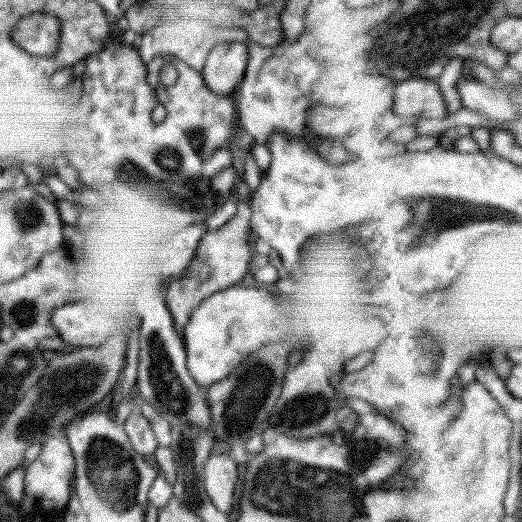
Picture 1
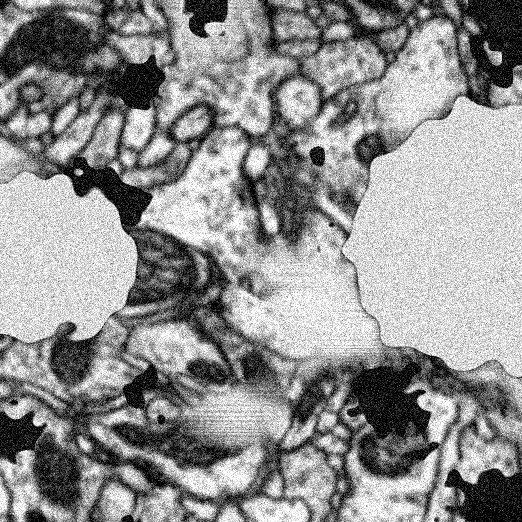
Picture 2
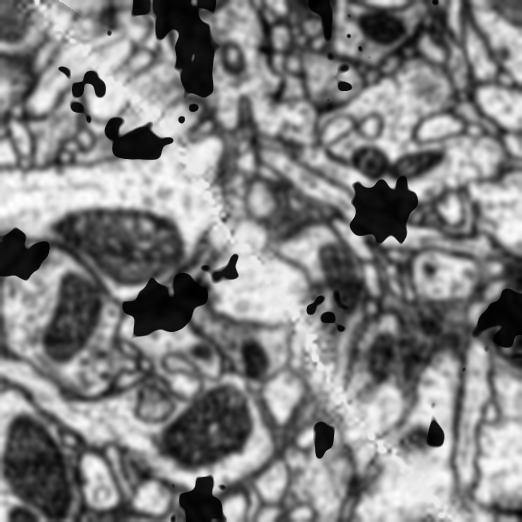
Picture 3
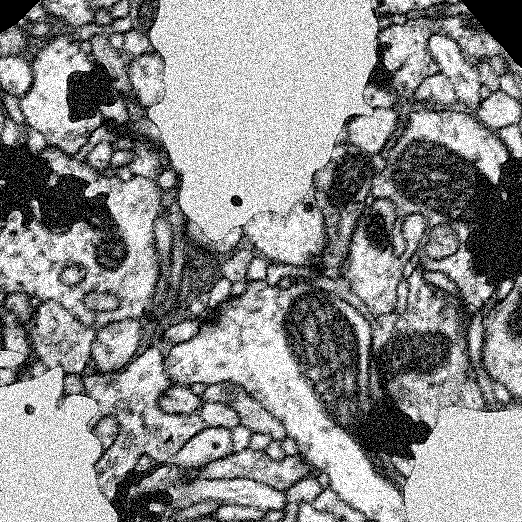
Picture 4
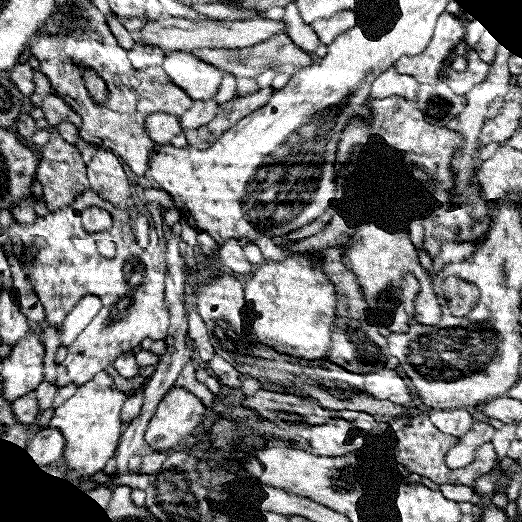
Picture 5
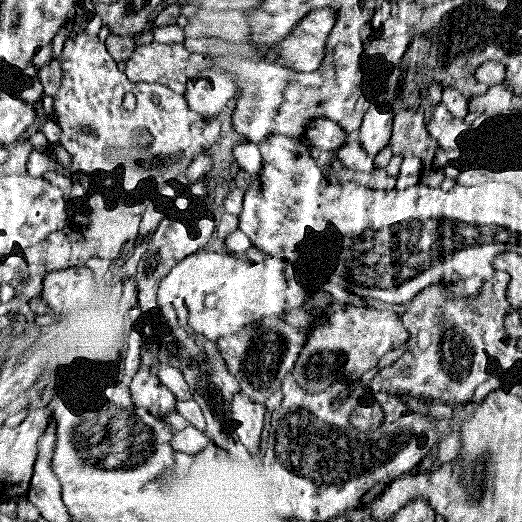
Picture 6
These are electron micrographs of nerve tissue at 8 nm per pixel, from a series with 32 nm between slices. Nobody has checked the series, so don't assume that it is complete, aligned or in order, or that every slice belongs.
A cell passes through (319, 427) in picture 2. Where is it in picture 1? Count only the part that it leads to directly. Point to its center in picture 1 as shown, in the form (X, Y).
(165, 457)

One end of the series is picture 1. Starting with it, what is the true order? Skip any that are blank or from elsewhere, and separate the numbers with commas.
1, 6, 2, 4, 5, 3

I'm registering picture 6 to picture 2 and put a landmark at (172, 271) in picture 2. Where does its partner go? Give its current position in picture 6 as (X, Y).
(348, 263)

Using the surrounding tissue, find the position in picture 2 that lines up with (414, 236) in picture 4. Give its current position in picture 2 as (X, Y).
(184, 394)

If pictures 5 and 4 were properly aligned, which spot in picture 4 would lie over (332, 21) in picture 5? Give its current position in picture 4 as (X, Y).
(333, 513)

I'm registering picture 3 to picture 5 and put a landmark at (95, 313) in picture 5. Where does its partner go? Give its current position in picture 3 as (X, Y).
(427, 141)

